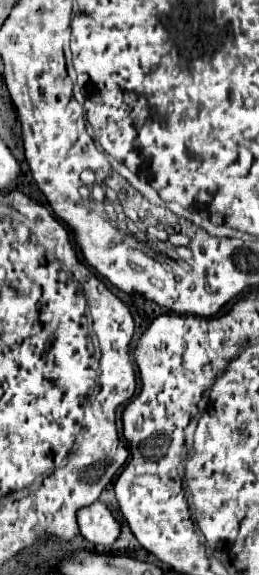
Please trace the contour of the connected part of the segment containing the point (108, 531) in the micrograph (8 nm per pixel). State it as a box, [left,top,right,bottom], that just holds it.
[78,502,120,546]

